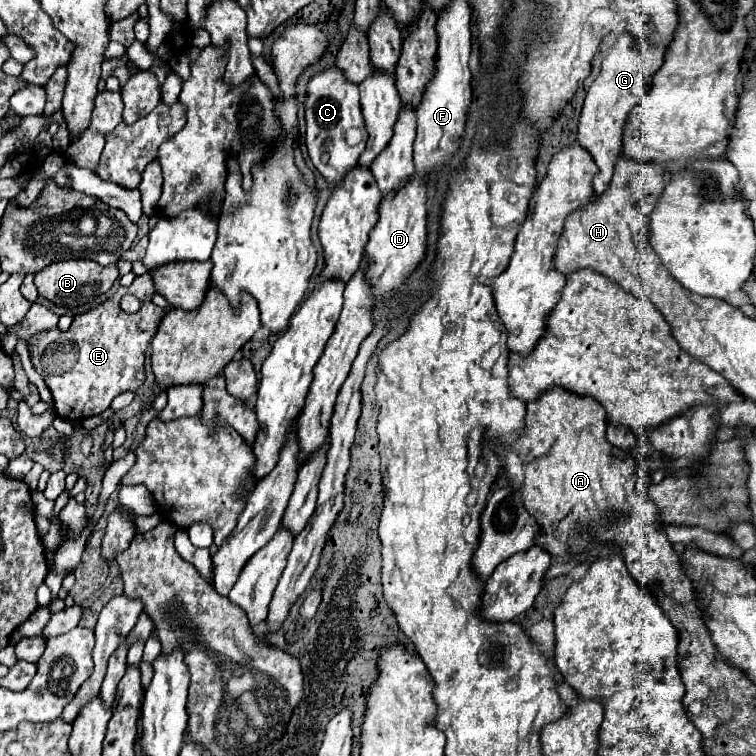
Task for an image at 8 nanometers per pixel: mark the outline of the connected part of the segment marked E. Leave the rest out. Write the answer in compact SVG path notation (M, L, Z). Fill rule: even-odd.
M149 274L135 278L135 282L125 288L119 286L105 302L91 308L89 312L77 314L67 330L47 330L29 338L29 354L33 368L43 376L51 390L53 406L59 418L69 422L81 422L89 416L101 414L111 406L111 400L121 392L137 392L145 380L145 350L157 332L163 318L163 308L151 302L155 294L153 280ZM125 294L137 296L143 306L135 314L121 310L119 302Z

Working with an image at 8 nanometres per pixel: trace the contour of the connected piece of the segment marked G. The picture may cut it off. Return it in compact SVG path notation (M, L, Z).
M627 32L619 36L615 46L609 50L609 54L603 60L601 74L595 78L593 86L589 88L583 104L583 112L579 118L579 132L577 132L577 142L591 154L595 164L599 166L599 174L593 180L593 190L595 198L601 196L613 176L615 162L621 154L621 140L623 140L623 126L629 118L629 112L637 106L637 100L641 100L655 76L655 72L663 64L663 48L661 46L651 46L647 50L637 48L633 44L633 36Z

